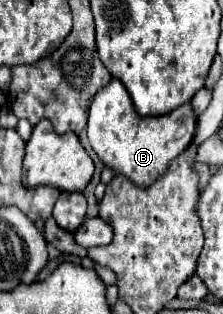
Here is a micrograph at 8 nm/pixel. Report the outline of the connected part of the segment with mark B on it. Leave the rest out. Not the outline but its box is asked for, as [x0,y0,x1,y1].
[86,80,196,188]

